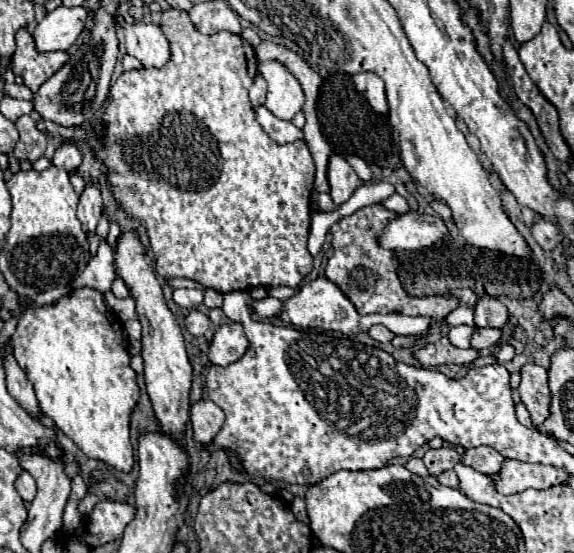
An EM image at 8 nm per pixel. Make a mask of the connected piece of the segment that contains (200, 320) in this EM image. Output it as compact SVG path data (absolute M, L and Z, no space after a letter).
M192 309L192 311L188 313L188 317L184 319L184 325L186 325L186 329L188 329L190 335L202 337L202 335L206 333L206 329L210 327L210 319L208 319L204 313Z

